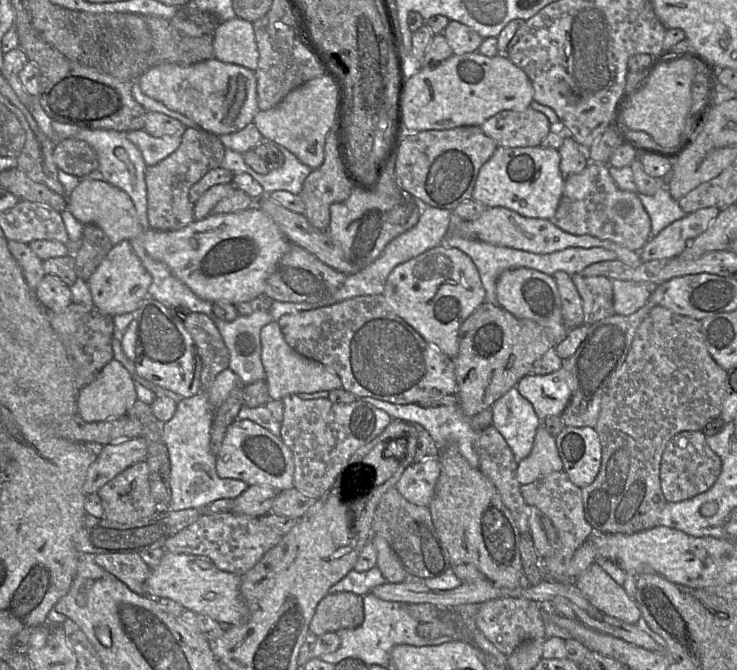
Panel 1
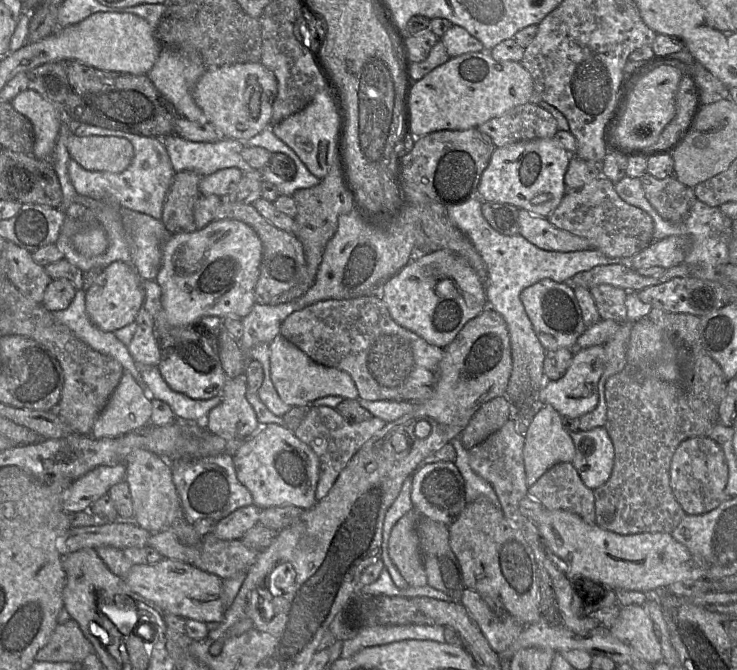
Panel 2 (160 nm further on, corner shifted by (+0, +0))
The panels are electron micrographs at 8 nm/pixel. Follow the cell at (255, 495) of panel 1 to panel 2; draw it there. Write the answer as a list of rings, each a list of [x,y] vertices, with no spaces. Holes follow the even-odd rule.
[[[254,503],[239,508],[217,523],[213,533],[222,540],[240,540],[259,523],[260,509]]]

